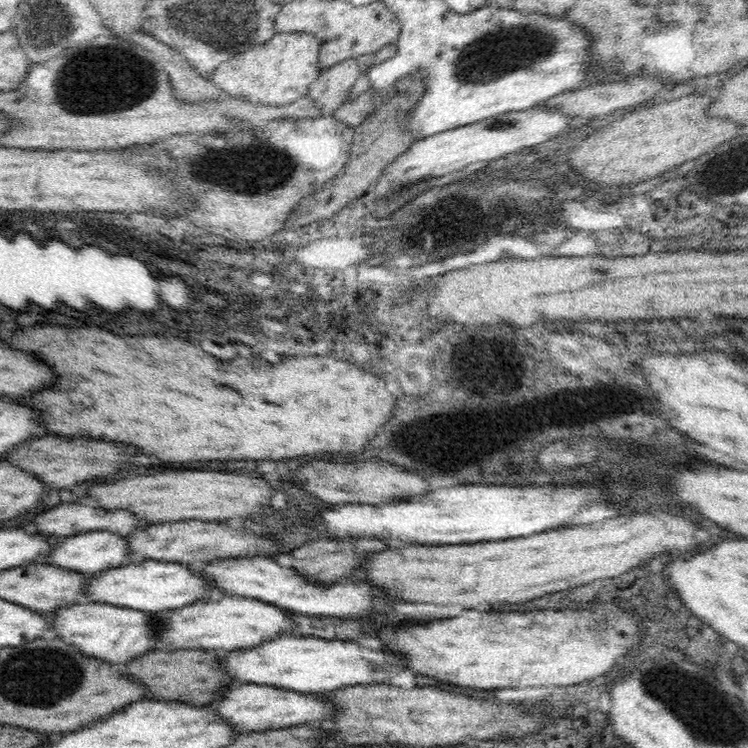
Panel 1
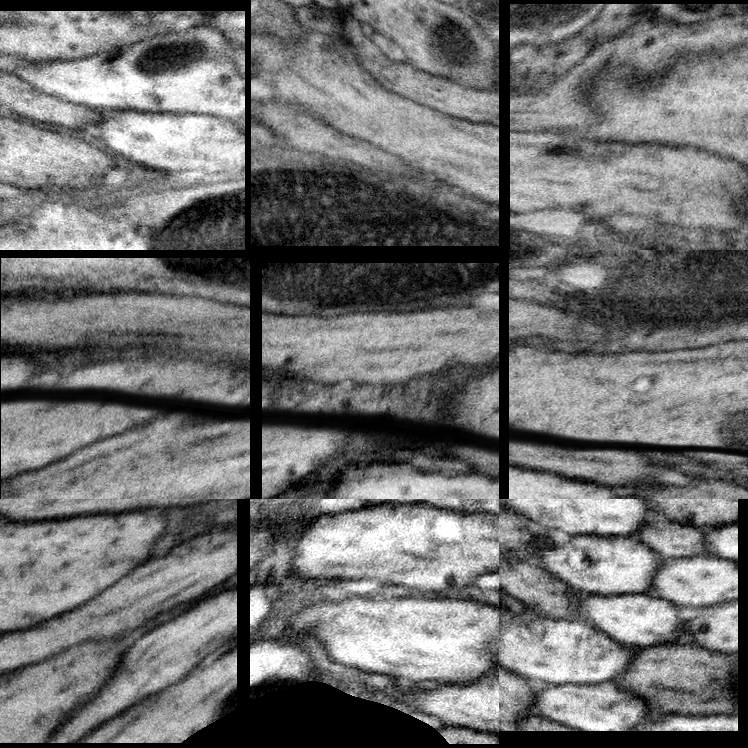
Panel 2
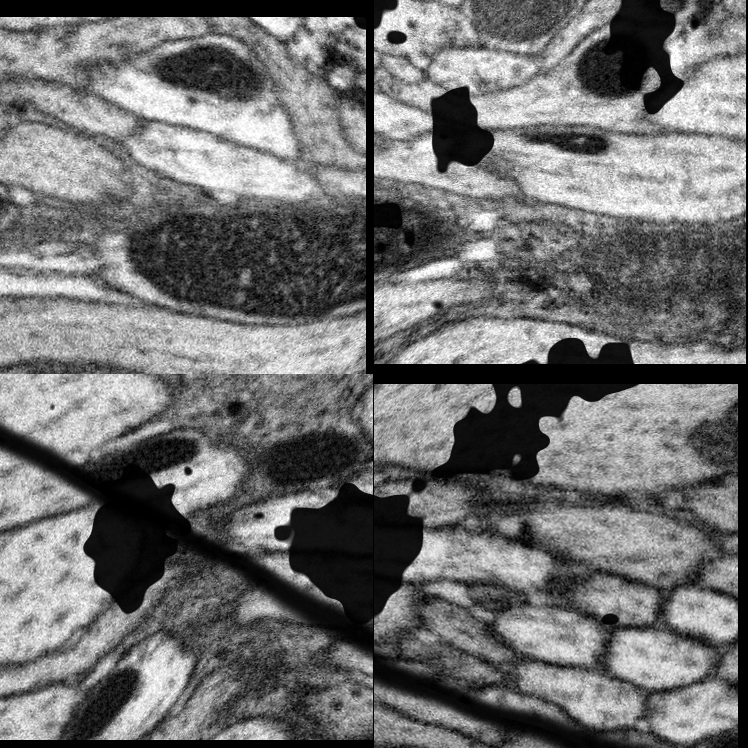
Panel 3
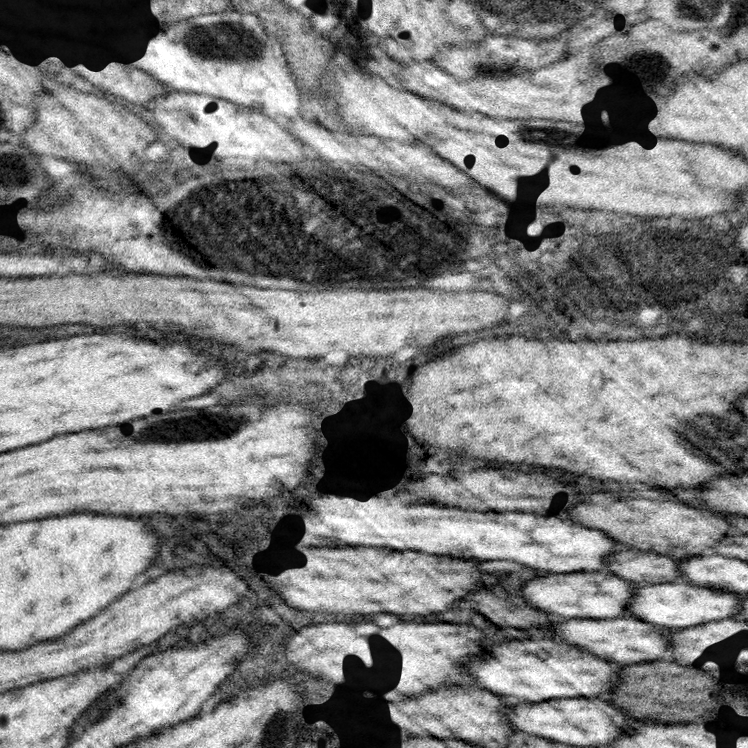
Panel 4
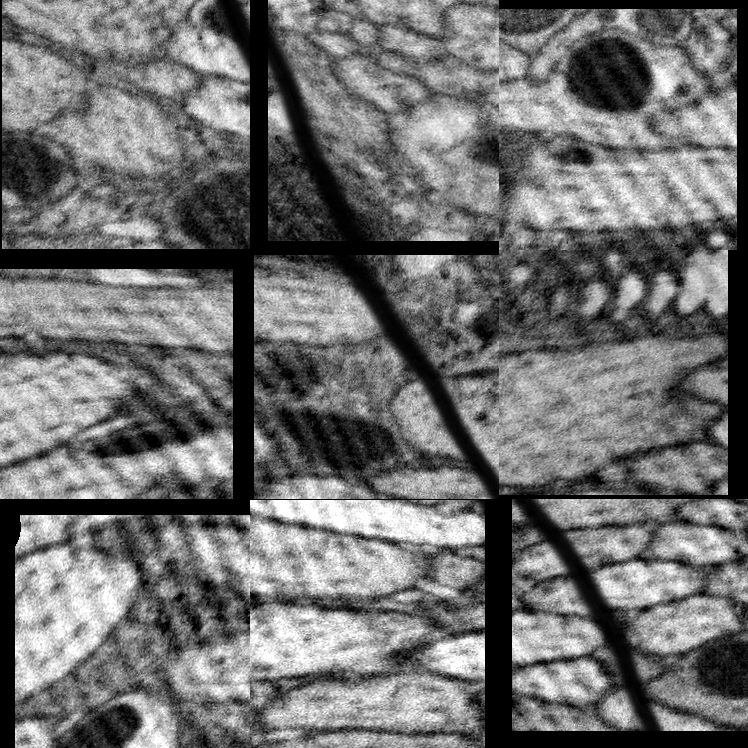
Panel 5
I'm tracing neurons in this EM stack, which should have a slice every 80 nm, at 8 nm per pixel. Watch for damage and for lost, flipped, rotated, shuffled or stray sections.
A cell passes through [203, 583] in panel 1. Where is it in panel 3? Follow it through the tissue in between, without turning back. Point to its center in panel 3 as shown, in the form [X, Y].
[646, 659]

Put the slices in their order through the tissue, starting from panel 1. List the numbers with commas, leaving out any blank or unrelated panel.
1, 5, 3, 4, 2

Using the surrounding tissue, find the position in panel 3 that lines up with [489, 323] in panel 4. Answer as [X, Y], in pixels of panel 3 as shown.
[497, 304]

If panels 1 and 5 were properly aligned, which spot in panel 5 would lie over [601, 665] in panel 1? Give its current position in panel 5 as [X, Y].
[169, 697]

